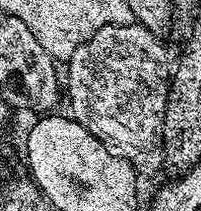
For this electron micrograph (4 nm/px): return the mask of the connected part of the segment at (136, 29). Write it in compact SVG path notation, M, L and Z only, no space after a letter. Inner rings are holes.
M109 25L100 27L92 39L80 43L72 51L64 69L64 93L70 96L69 116L80 123L111 150L125 157L139 174L154 173L163 168L161 131L163 130L164 107L172 72L172 59L162 46L163 38L143 25Z

